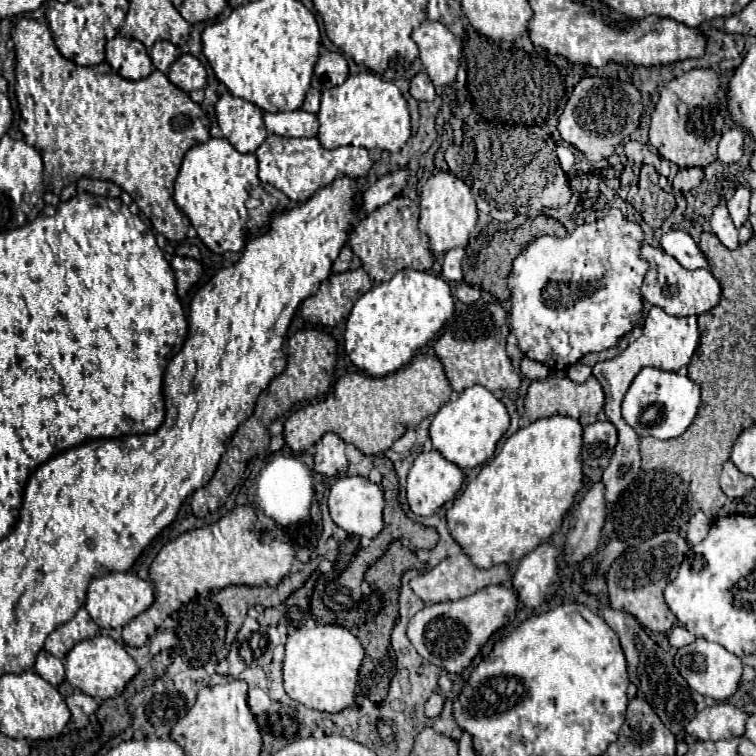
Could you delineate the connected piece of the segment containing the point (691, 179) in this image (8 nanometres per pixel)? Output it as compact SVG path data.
M691 167L691 169L679 169L679 173L675 175L672 186L675 191L681 191L681 193L687 193L695 187L701 185L703 181L703 169L701 167Z

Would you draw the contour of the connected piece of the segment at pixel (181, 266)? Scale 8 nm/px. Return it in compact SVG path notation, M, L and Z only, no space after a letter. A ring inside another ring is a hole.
M173 257L171 267L175 271L175 283L179 297L185 297L187 291L199 281L201 277L201 263L191 257Z

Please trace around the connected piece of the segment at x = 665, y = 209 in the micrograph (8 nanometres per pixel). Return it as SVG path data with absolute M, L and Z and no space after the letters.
M643 165L637 181L637 195L633 197L633 207L641 213L643 221L653 229L661 227L663 221L671 217L675 209L675 197L663 191L657 185L657 179L657 171L649 165Z

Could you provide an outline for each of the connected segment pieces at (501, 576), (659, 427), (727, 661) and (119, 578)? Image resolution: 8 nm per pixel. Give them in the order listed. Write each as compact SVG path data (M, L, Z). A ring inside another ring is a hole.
M457 555L457 557L447 557L443 559L437 567L433 567L431 571L417 575L415 579L409 581L409 587L413 589L413 593L423 599L425 605L429 603L441 603L441 601L449 601L449 599L463 599L469 597L473 593L477 593L479 589L487 587L487 585L497 585L503 583L509 577L509 569L507 565L495 565L491 569L477 569L471 565L467 555Z
M645 367L637 373L629 391L625 393L623 419L637 431L639 437L653 435L657 439L673 439L685 433L685 429L691 425L699 403L699 387L687 375Z
M695 639L691 645L681 647L675 653L675 667L681 673L681 677L689 683L691 689L695 689L697 693L701 693L705 697L717 699L717 701L725 701L737 691L739 679L743 673L743 663L737 655L733 655L725 647L721 647L717 643L709 643L705 639Z
M107 573L107 575L97 577L97 579L91 581L91 585L87 589L85 609L89 611L91 619L99 627L121 629L133 617L147 611L149 605L153 603L153 599L155 599L155 593L153 593L153 583L151 581L143 581L133 573Z

